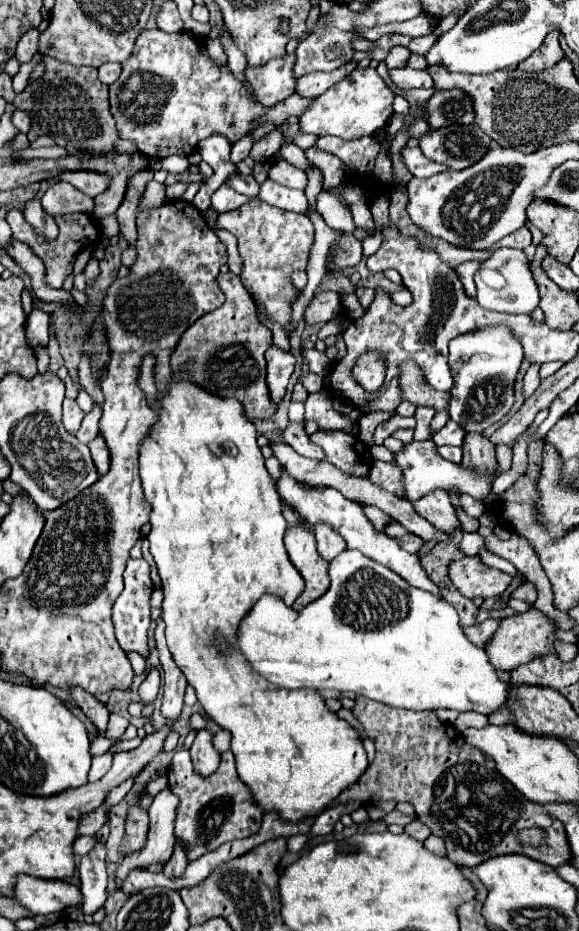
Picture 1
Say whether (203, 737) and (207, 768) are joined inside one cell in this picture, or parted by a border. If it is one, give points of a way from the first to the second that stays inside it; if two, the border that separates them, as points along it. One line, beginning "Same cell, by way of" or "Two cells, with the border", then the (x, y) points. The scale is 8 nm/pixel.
Same cell, by way of (208, 753)

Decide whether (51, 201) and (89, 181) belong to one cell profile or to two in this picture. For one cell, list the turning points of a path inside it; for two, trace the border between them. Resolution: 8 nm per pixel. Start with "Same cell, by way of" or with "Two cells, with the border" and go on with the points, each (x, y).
Two cells, with the border (56, 180), (69, 182), (89, 197), (94, 197)

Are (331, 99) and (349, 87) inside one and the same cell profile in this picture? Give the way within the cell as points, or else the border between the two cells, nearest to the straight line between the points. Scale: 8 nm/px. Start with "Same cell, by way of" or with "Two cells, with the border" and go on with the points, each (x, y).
Same cell, by way of (342, 97)

